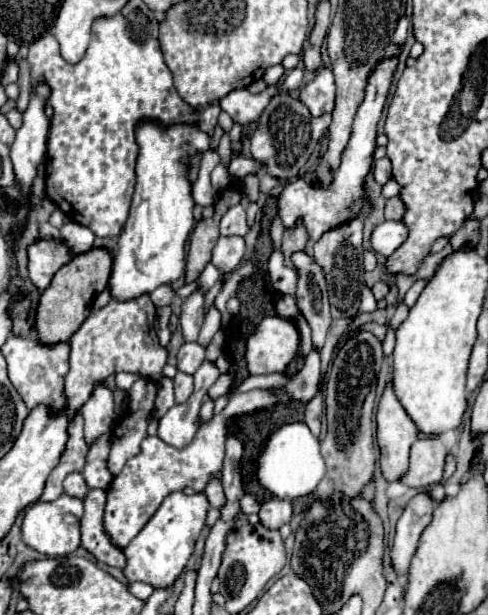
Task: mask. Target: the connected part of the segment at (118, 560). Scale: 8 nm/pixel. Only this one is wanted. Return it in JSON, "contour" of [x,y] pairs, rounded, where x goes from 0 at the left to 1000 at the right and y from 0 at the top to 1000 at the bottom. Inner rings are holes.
{"contour":[[[182,795],[174,805],[174,837],[166,844],[166,889],[178,893],[199,912],[252,925],[256,902],[240,893],[211,860],[215,795]]]}

